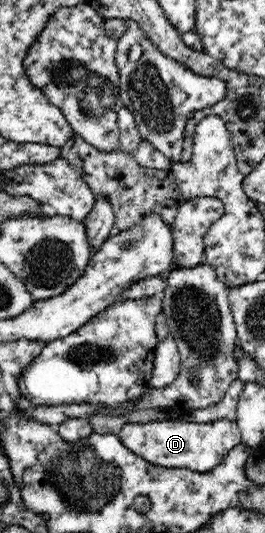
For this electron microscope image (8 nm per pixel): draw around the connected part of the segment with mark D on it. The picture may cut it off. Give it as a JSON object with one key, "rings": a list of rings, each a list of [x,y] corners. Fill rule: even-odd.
{"rings":[[[182,417],[155,420],[150,423],[127,423],[120,433],[121,441],[133,453],[153,465],[185,468],[199,473],[212,470],[236,445],[242,443],[239,427],[231,419],[217,419],[210,423],[190,423]]]}

